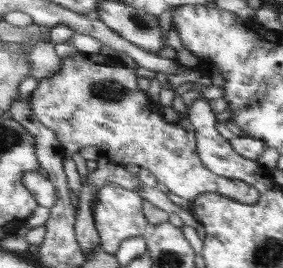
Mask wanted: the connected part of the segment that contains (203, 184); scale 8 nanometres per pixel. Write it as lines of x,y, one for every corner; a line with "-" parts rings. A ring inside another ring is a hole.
83,52
63,57
59,73
39,80
27,100
33,115
55,132
66,155
73,155
83,147
98,147
114,164
126,166
136,163
141,168
146,167
159,183
163,183
167,191
189,201
193,201
197,195
201,196
201,193
211,192
219,192
245,204
255,204
259,199
260,193
252,185
217,175
202,163
195,151
195,135
167,118
163,113
164,106
160,102
156,103
151,95
147,95
147,91
143,91
143,87
139,87
139,75
121,60
107,66
102,60
92,60

